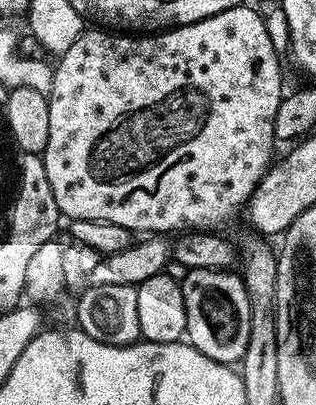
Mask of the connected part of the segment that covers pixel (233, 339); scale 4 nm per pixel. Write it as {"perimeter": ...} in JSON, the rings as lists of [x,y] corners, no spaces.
{"perimeter":[[[197,268],[188,270],[182,278],[180,287],[186,304],[186,328],[184,333],[188,345],[194,347],[202,356],[210,356],[210,360],[225,364],[239,363],[246,352],[246,340],[250,340],[250,296],[244,286],[243,277],[239,273],[231,274],[231,269],[211,270]]]}

